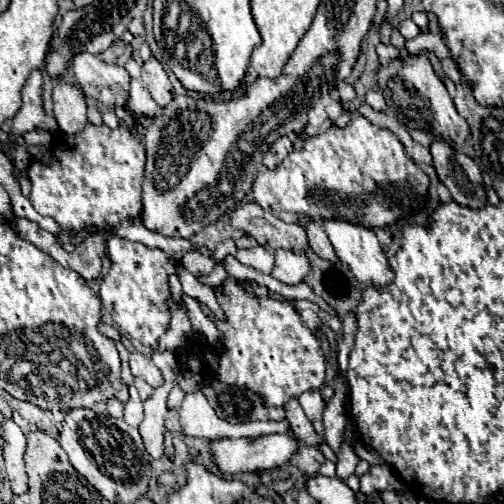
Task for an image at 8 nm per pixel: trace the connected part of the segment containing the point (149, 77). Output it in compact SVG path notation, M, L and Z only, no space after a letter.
M151 58L149 62L143 64L141 80L143 80L143 86L149 90L149 94L153 96L153 100L159 106L167 106L173 100L173 86L171 86L169 76L159 60Z

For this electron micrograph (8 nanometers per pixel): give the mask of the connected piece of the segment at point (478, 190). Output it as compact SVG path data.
M435 140L429 150L437 176L447 186L453 200L467 208L483 208L483 204L487 204L487 194L479 166L443 140Z

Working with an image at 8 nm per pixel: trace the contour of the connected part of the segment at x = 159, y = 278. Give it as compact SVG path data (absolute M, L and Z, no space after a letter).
M111 236L107 240L107 252L111 268L101 278L101 302L109 308L123 332L139 340L143 346L155 348L159 336L169 328L169 276L177 274L177 266L171 262L167 252L159 248L147 248L141 242L131 242L119 236Z

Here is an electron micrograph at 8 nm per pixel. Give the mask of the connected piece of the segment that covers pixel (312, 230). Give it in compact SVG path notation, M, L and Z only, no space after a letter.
M311 220L305 228L307 228L307 236L309 236L309 248L311 248L319 258L331 260L331 262L337 264L339 258L337 258L333 246L331 246L331 242L329 242L323 226L321 226L319 222L313 222L313 220Z

